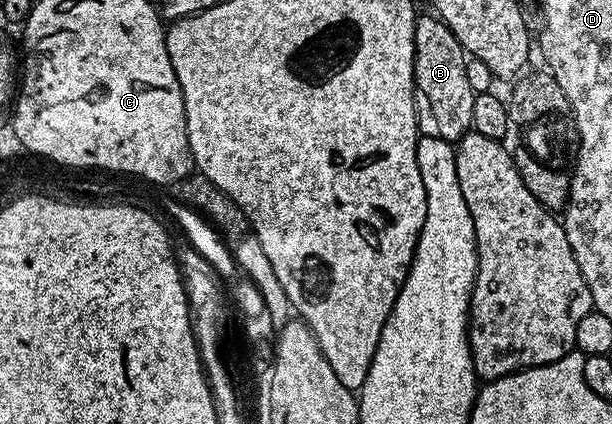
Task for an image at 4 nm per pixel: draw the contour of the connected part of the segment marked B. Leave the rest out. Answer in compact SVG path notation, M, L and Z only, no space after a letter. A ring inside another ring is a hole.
M438 16L431 18L416 17L415 20L415 88L416 91L427 101L426 112L419 116L419 133L429 138L440 138L452 144L458 143L460 138L465 137L471 130L471 121L473 120L473 100L476 93L469 86L466 64L468 55L463 53L461 44L457 36L440 20Z

